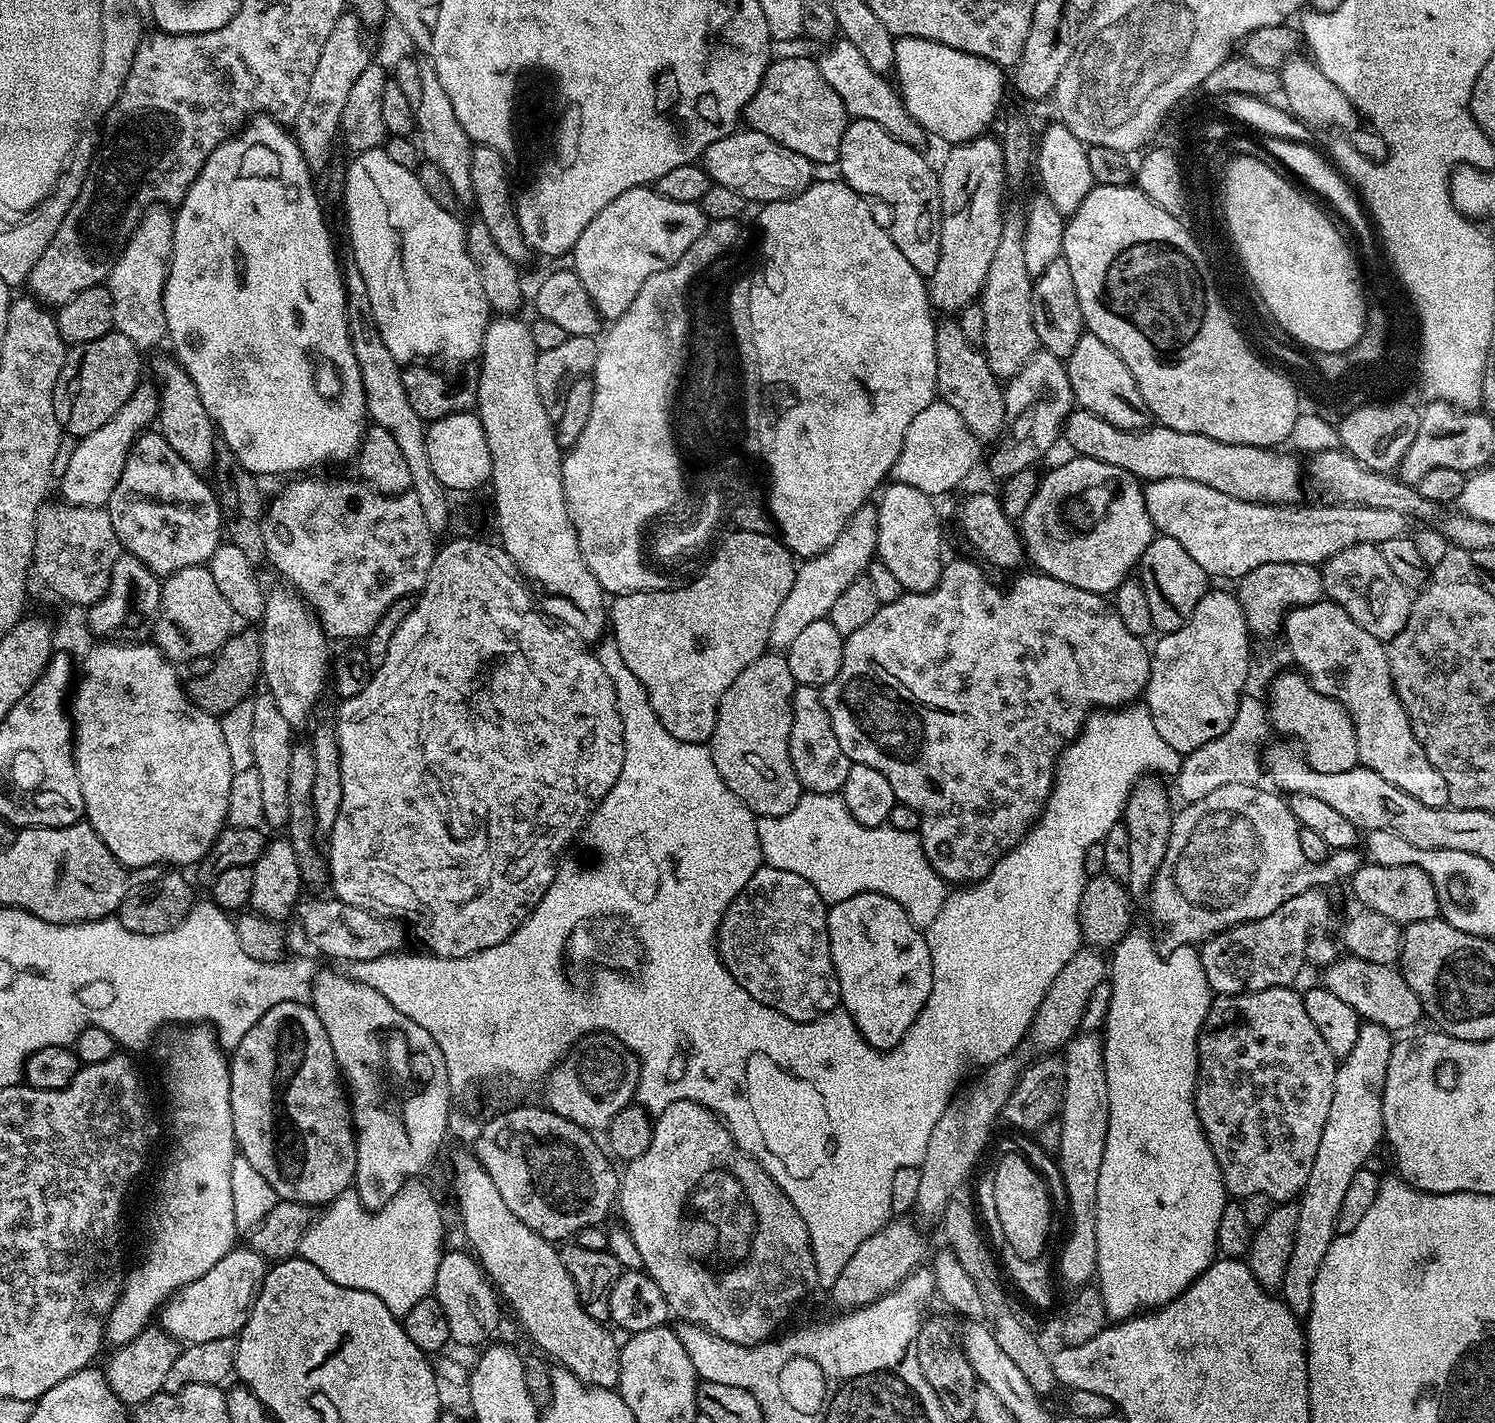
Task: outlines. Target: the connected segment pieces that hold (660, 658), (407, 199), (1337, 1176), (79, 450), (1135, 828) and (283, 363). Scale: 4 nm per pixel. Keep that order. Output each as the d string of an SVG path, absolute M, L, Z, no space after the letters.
M732 530L732 533L721 542L716 557L714 556L715 552L707 561L703 571L682 588L671 588L665 592L626 592L617 595L613 599L616 601L613 604L611 601L610 604L610 636L615 640L618 651L622 653L622 659L625 660L626 666L630 666L630 671L639 678L642 686L647 690L650 706L658 714L662 726L666 726L666 730L670 730L670 734L674 734L674 738L691 744L707 745L711 741L716 725L718 706L722 702L726 690L730 690L730 682L734 682L734 678L738 678L738 674L742 674L742 670L746 670L746 666L750 666L750 662L754 662L769 647L768 638L770 626L774 624L774 614L778 614L778 606L782 606L782 598L786 598L786 594L790 594L790 586L794 586L798 567L792 551L784 545L783 540L772 534L750 534Z
M375 148L369 152L361 152L355 157L356 160L348 168L348 177L344 180L344 212L348 215L348 240L352 243L350 256L357 263L358 270L361 271L362 278L365 279L366 289L370 294L370 306L373 307L374 322L381 332L382 340L389 347L397 363L407 366L416 361L431 361L431 356L441 356L444 360L472 360L479 357L484 347L484 334L490 319L490 307L483 296L481 281L478 278L478 270L475 269L474 262L471 261L467 252L467 238L465 236L465 225L460 225L457 213L442 210L426 194L422 188L417 173L406 166L397 166L391 158L386 158L386 154L380 148Z
M1361 1023L1354 1050L1339 1061L1334 1078L1334 1098L1330 1098L1330 1115L1322 1129L1322 1142L1318 1142L1318 1154L1314 1154L1314 1166L1310 1166L1310 1178L1298 1197L1298 1230L1290 1250L1290 1262L1286 1262L1286 1278L1282 1299L1297 1317L1307 1317L1314 1298L1314 1278L1322 1270L1326 1250L1338 1233L1338 1210L1346 1199L1346 1190L1354 1174L1377 1151L1384 1140L1382 1122L1382 1098L1386 1086L1386 1070L1390 1070L1390 1054L1394 1043L1393 1033L1382 1026Z
M141 382L134 394L122 402L122 410L118 410L114 418L102 422L98 430L77 439L66 474L58 480L59 499L63 503L87 508L107 505L110 494L114 494L114 486L118 486L118 478L122 478L122 470L126 466L126 458L132 453L134 442L151 425L148 423L151 420L153 423L160 415L160 393L157 385L152 384Z
M1144 778L1132 789L1128 804L1124 808L1122 823L1130 834L1130 878L1126 887L1133 897L1143 897L1151 888L1156 871L1162 866L1162 858L1166 858L1166 850L1170 842L1173 809L1168 809L1168 796L1156 778Z
M254 116L245 123L239 134L219 144L210 154L210 158L206 158L198 178L194 178L194 182L184 196L184 200L175 209L172 222L172 258L168 262L168 277L164 283L164 309L166 310L166 326L168 327L167 339L170 341L170 344L172 340L173 350L171 349L171 351L174 353L175 359L179 360L180 365L186 370L186 374L190 374L194 386L198 386L198 394L202 398L202 406L206 406L206 410L216 426L219 439L226 446L230 446L230 450L238 458L238 462L242 462L242 466L246 466L248 472L259 474L261 477L263 477L262 475L280 476L283 472L304 474L307 473L304 472L307 468L316 468L319 464L326 463L327 460L348 460L351 456L353 459L359 453L360 441L366 427L366 394L363 393L362 375L359 374L358 361L354 356L351 340L348 337L347 298L341 276L341 261L338 258L336 260L336 250L332 246L332 236L328 233L328 226L324 222L324 214L320 210L320 200L316 197L316 188L312 185L312 179L314 179L314 173L309 168L306 160L302 158L302 150L298 146L295 135L285 125L279 124L277 120L273 120L271 116Z

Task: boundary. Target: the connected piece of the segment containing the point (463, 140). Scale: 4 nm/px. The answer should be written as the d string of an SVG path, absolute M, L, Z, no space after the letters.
M424 62L420 64L420 77L422 78L422 98L414 105L416 110L415 131L420 132L418 148L423 159L434 166L438 166L443 174L446 174L447 181L454 188L461 205L473 203L472 187L470 186L470 158L472 157L473 141L469 140L466 130L458 122L454 115L454 105L451 104L446 89L442 82L438 82L438 74L432 69L431 64Z

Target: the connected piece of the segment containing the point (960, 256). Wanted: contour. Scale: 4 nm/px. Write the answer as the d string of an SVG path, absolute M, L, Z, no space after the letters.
M985 134L976 137L975 140L968 140L965 144L957 144L951 149L952 152L944 160L944 165L939 165L938 175L940 177L940 257L938 258L938 266L934 270L934 274L930 277L928 284L928 299L932 302L933 309L944 311L944 314L956 314L966 305L973 303L984 291L984 283L986 282L986 274L990 270L990 261L994 258L994 250L998 247L998 238L1002 238L1002 209L1004 204L1004 184L1006 185L1006 177L1004 174L1004 163L1002 162L1002 146L999 139L993 138L991 135Z

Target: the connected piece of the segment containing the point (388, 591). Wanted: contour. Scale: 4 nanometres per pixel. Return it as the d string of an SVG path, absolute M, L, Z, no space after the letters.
M296 478L293 484L288 484L284 489L281 490L280 493L277 494L273 500L269 499L266 504L266 511L264 513L264 541L266 542L266 560L270 565L272 563L272 568L277 572L278 575L281 576L283 583L285 585L291 586L298 593L301 600L304 601L305 604L308 605L309 608L312 609L315 617L319 620L320 624L324 628L324 635L331 638L333 641L336 640L352 640L348 642L356 642L356 639L359 636L367 637L369 633L372 631L372 627L376 625L383 618L384 615L389 611L388 607L391 606L395 600L400 600L403 596L411 597L413 594L419 593L420 589L423 588L423 585L420 582L420 572L425 572L428 569L429 561L424 560L424 548L426 546L426 540L428 540L428 533L425 528L425 522L422 516L422 507L418 504L418 498L415 497L415 494L409 490L407 492L400 493L399 496L385 496L384 493L376 491L375 488L372 487L371 484L366 484L361 482L359 479L353 478L353 480L304 480L308 478Z

